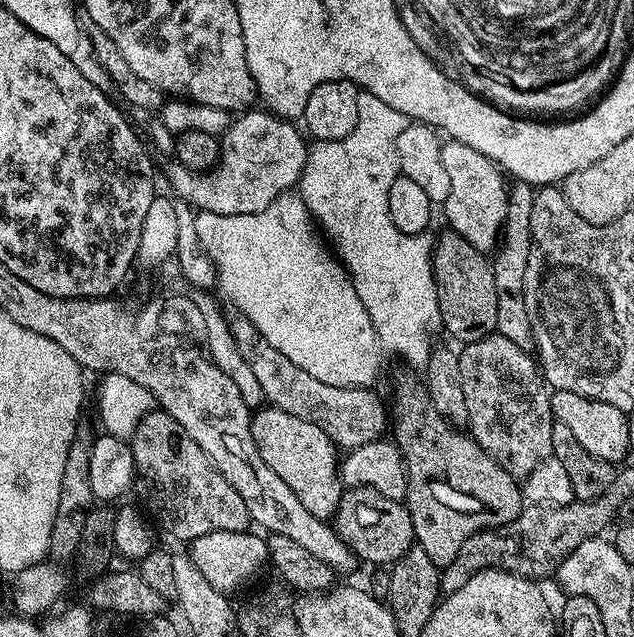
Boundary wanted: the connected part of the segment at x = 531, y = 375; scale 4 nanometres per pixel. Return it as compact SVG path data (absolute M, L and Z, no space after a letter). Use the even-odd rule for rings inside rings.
M496 333L474 343L466 343L459 351L459 377L463 377L463 398L467 401L469 414L468 430L474 441L500 467L507 469L509 475L518 481L524 480L540 463L552 456L551 429L555 420L549 400L551 391L537 359L526 348Z

